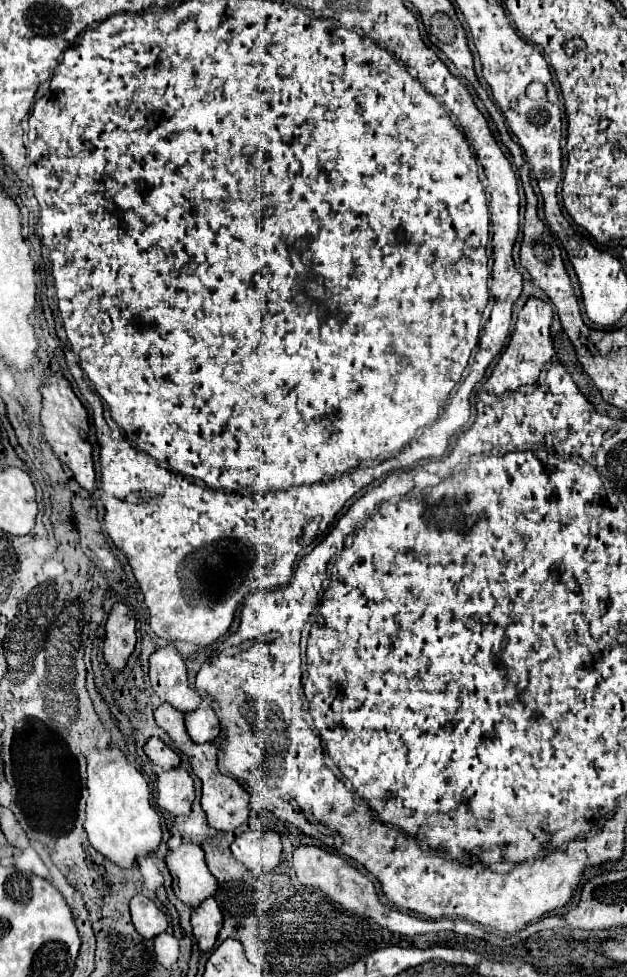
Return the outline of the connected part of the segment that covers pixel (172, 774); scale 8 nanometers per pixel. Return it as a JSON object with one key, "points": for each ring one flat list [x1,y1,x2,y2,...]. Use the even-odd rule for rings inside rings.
{"points":[[173,768,169,772,161,772,157,778,157,804,175,814,185,816,191,812,191,802,195,798,193,778,183,768]]}

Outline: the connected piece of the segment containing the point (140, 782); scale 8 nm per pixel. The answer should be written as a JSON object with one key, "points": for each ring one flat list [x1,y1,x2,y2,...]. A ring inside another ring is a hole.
{"points":[[95,748,87,756,87,818,85,818,85,832,89,836,91,846,101,852,109,862,117,864,119,868,133,868,139,860,141,854,153,854,161,842,161,826,159,826,159,816,151,808,151,794,149,794,149,784,137,772,127,758,123,756,121,750,117,748]]}

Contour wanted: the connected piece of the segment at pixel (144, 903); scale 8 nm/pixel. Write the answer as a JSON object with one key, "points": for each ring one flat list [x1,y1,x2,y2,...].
{"points":[[143,894,133,896,129,902,129,908,131,908,131,922,143,938,151,940,157,934,167,930,165,914,147,896]]}

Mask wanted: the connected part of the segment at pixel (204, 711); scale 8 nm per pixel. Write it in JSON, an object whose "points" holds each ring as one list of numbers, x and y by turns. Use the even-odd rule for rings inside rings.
{"points":[[207,704,185,714,185,728,187,728,189,738,197,744,213,742,219,736,219,730,221,730,213,708,207,706]]}

